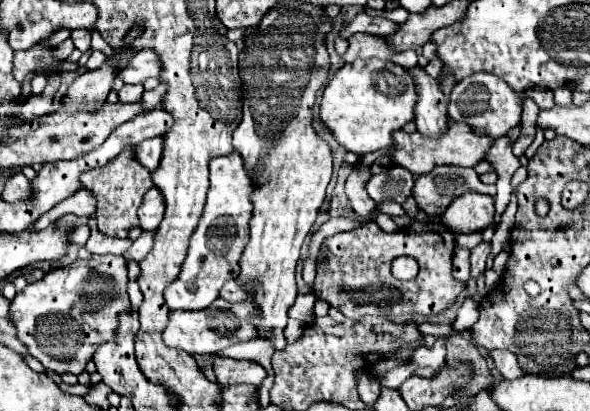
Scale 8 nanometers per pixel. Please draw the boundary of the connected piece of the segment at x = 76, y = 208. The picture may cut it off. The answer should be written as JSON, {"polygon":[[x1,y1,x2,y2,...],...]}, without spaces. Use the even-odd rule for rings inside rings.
{"polygon":[[81,188,79,192,75,192,71,198,59,202,55,208,51,208,49,212,45,212,37,222,35,226,37,228,45,228,51,220,57,220,65,214,75,214,75,216,91,216,95,214,95,196,87,190,87,188]]}

